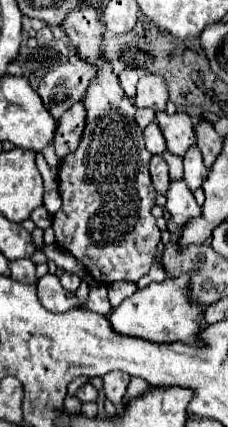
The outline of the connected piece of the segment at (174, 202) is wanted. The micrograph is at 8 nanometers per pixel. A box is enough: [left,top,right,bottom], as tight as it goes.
[165,180,201,234]

